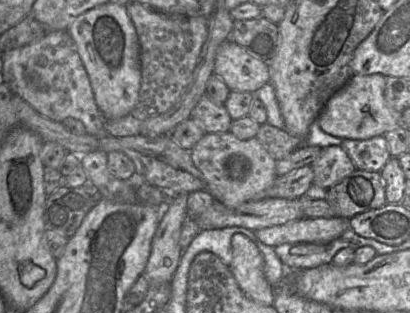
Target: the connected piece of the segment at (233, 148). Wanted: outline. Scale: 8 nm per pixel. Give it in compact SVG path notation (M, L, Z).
M231 132L205 133L190 151L195 167L207 182L214 200L228 208L266 198L266 191L278 177L276 160L256 138L241 140Z

